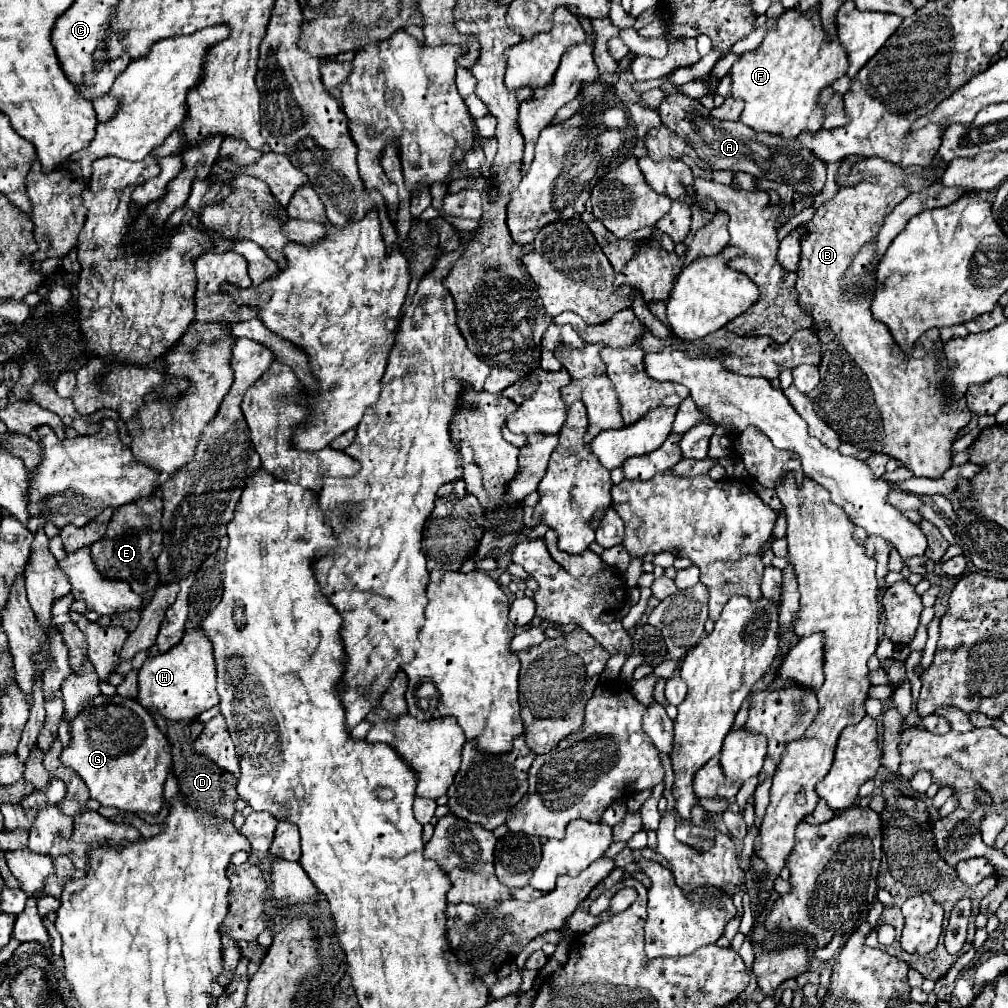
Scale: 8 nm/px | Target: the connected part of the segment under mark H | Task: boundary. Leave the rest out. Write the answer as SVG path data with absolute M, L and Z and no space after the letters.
M200 626L188 628L180 644L176 644L166 654L146 658L138 674L138 698L144 708L158 708L158 712L168 720L198 718L204 710L218 704L216 694L216 664L212 642L206 638Z

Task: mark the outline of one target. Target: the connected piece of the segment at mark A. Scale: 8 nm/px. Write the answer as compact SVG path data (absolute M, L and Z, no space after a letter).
M668 78L662 80L660 86L666 94L662 100L658 114L662 124L672 132L682 136L696 154L712 162L712 170L732 170L732 172L748 172L760 180L782 182L792 186L794 192L800 194L816 194L824 188L826 182L826 164L816 158L808 148L804 148L798 138L784 138L780 134L760 134L742 122L724 122L710 116L710 110L704 108L696 98L690 98L678 90Z

